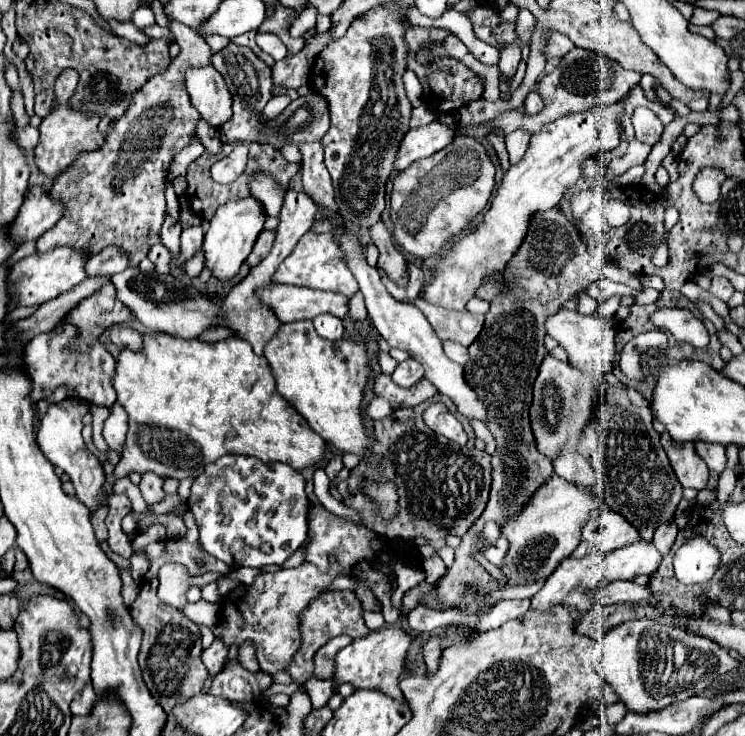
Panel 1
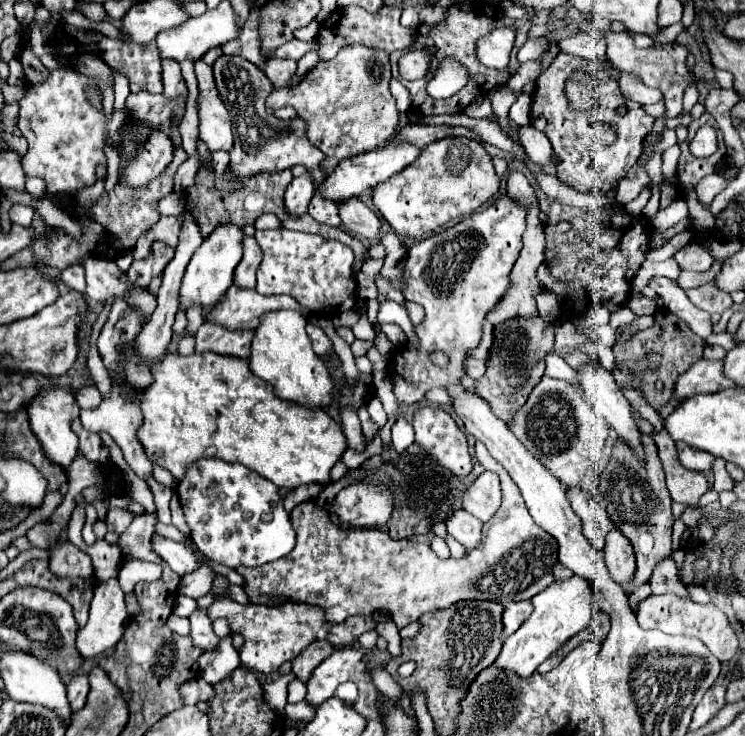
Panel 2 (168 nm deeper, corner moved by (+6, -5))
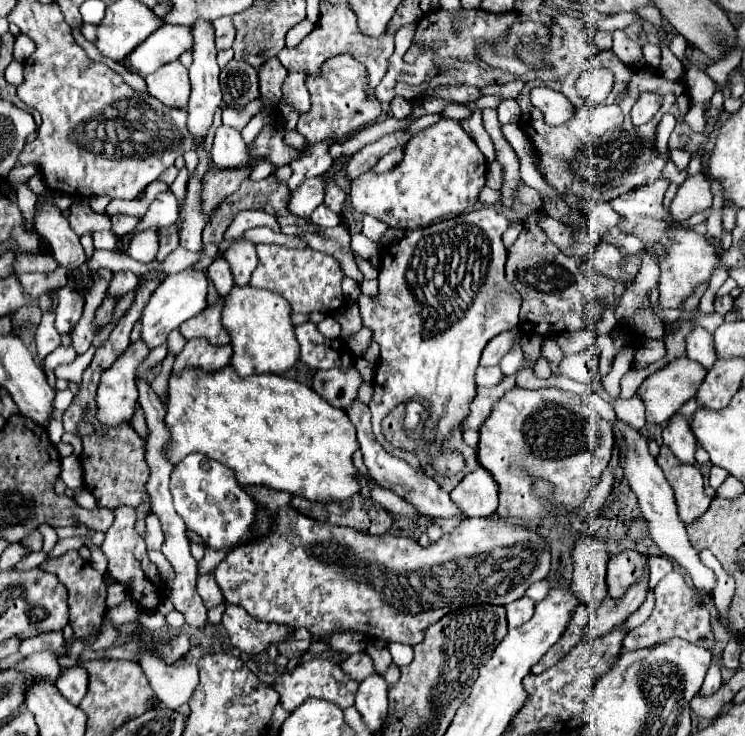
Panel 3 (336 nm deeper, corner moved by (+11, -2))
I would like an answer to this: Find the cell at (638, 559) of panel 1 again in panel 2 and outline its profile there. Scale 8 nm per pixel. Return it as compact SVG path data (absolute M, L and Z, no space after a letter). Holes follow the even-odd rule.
M571 576L569 580L553 582L549 588L533 596L531 602L535 606L533 614L521 624L515 634L505 640L503 650L495 660L495 668L515 672L521 678L529 678L539 664L543 664L553 652L557 652L557 648L561 648L571 636L583 630L593 616L598 614L591 588L581 576Z

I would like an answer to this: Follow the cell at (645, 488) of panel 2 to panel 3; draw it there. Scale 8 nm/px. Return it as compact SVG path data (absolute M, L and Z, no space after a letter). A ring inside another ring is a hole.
M644 569L644 575L640 577L640 581L630 585L624 597L620 597L620 599L612 599L610 595L604 597L600 603L600 609L596 609L594 617L586 625L582 641L600 637L600 635L608 633L614 625L626 621L644 603L646 591L648 591L648 579L650 579L650 571Z

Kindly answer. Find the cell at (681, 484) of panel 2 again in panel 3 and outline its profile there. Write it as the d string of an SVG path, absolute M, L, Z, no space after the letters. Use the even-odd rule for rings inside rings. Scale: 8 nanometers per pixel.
M666 445L660 447L656 461L662 467L670 487L674 489L680 519L684 523L696 521L696 517L700 517L700 513L704 513L712 503L712 497L704 495L704 481L700 469L696 465L684 465L676 461L674 453Z

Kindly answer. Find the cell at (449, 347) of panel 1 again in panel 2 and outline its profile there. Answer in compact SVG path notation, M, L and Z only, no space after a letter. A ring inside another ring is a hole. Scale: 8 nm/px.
M469 358L467 362L467 374L475 380L479 380L483 374L485 374L485 364L481 360L475 360L475 358Z

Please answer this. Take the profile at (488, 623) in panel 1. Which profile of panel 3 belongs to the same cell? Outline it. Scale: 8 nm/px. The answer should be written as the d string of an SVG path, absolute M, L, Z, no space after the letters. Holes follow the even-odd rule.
M522 597L516 599L512 603L506 605L506 613L508 613L508 627L520 627L522 623L526 623L532 613L534 613L534 601L530 597Z

